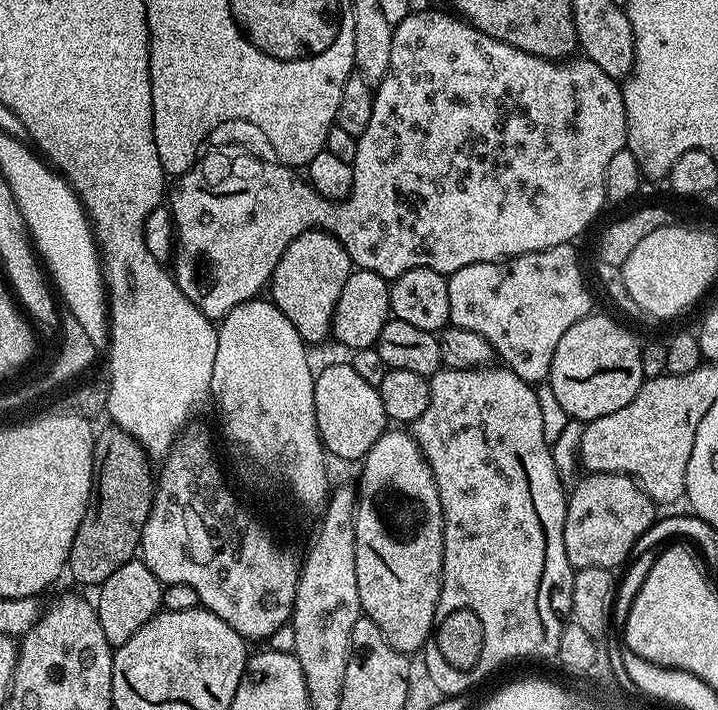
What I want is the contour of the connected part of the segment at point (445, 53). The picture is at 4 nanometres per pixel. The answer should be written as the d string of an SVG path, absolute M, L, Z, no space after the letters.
M413 10L402 22L398 22L392 29L392 41L390 42L390 70L385 74L384 79L374 88L374 110L370 114L370 126L366 126L364 133L359 136L356 142L356 163L352 165L354 170L354 182L352 183L352 193L345 200L327 200L325 196L319 194L312 189L312 185L308 183L303 175L296 176L297 172L293 167L284 167L271 164L263 164L256 162L250 158L232 158L230 162L220 155L212 155L204 160L204 163L199 163L190 171L185 172L183 176L175 181L176 193L172 196L172 204L170 203L170 211L172 213L172 223L174 225L174 255L170 260L170 271L176 278L178 290L182 290L182 294L186 294L186 298L190 298L190 302L194 302L194 306L198 306L198 310L202 310L202 314L206 314L206 318L213 322L223 320L226 314L230 314L230 310L234 310L234 306L238 306L247 300L257 299L261 295L260 292L269 287L272 275L274 274L274 266L278 262L278 258L282 258L282 254L286 250L286 246L290 246L290 242L294 238L298 238L302 233L316 229L321 232L329 232L343 248L348 252L348 257L352 260L353 265L357 269L365 268L374 274L378 274L383 280L389 282L396 277L406 274L406 270L414 270L415 268L429 268L435 272L451 274L462 270L462 266L470 266L478 262L503 262L512 259L513 256L521 256L522 254L530 254L538 250L546 250L550 246L558 246L559 244L572 244L575 241L575 236L580 236L592 224L592 219L603 210L606 205L606 166L610 166L610 158L614 158L614 154L618 154L618 150L622 150L628 143L628 115L624 109L624 94L621 85L617 83L613 77L607 76L597 64L587 58L568 58L563 62L558 60L543 60L541 56L530 54L526 50L518 50L514 46L510 46L501 40L490 38L486 33L478 31L472 27L471 23L465 22L463 19L457 18L455 15L447 16L444 12L420 12Z

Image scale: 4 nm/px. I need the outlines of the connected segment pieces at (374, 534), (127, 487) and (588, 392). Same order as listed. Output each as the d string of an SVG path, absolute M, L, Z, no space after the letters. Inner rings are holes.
M408 430L384 431L378 438L378 442L374 442L372 449L365 454L359 468L360 488L357 487L355 489L356 517L354 518L354 538L356 539L356 545L354 546L354 566L358 570L360 610L367 619L374 622L374 626L378 626L378 630L382 630L382 638L386 638L386 642L390 642L390 646L394 646L394 650L405 654L419 653L423 649L425 642L428 641L428 636L432 633L434 614L436 613L438 598L440 597L442 570L444 569L444 511L442 510L442 502L438 494L436 475L430 470L428 459L425 458L423 450L418 446L416 439L412 437L411 431Z
M107 426L108 428L100 428L96 434L96 445L94 446L94 454L92 455L92 471L94 473L94 479L92 481L92 497L88 500L88 509L86 514L82 518L82 522L78 526L78 534L74 534L74 542L70 546L70 554L68 555L68 567L67 571L72 572L72 576L80 584L93 584L93 586L99 586L106 582L106 578L110 578L110 574L114 574L114 570L118 570L118 566L126 566L126 562L130 562L137 555L140 539L142 538L142 530L146 526L148 521L148 515L152 509L152 502L154 499L154 472L152 476L152 468L150 463L150 457L147 452L144 451L144 447L136 441L129 432L123 432L120 428L115 426Z
M589 314L574 322L574 326L562 334L546 381L554 390L554 398L558 398L562 410L566 410L573 421L587 422L622 410L622 406L638 394L646 379L640 357L641 345L610 317L596 315Z

